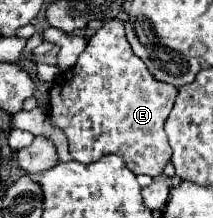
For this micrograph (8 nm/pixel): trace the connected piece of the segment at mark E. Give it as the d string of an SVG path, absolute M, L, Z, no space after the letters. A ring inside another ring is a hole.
M119 19L105 21L103 27L89 39L85 51L79 55L79 61L59 73L49 91L49 113L53 115L53 123L59 125L69 139L69 153L79 163L91 163L107 153L119 155L125 165L135 173L145 175L161 175L165 163L171 159L171 147L167 135L163 131L163 123L175 103L177 87L171 83L157 81L147 65L133 53L131 45L125 37L125 25Z

